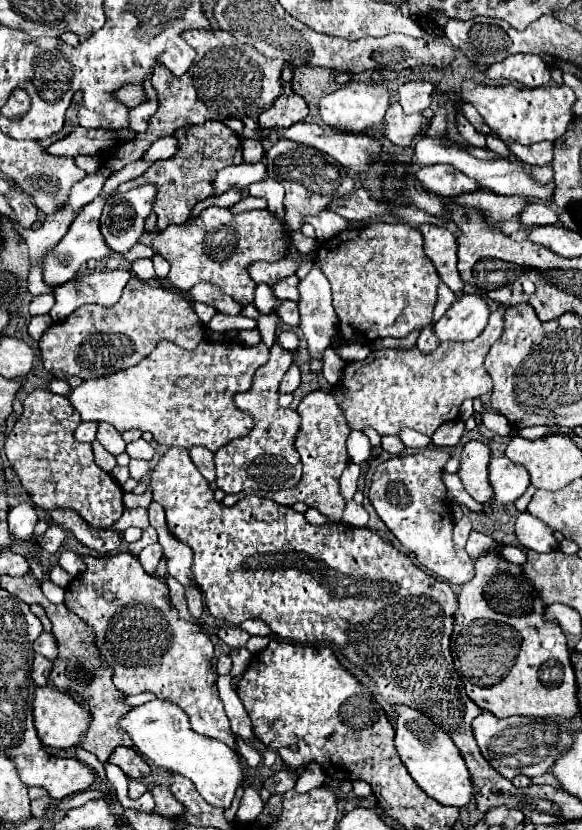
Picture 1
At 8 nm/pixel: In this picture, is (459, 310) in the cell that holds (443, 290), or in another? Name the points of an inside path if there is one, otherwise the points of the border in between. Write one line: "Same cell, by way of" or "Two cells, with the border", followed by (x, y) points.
Two cells, with the border (432, 326), (449, 310), (449, 306), (455, 302), (458, 295)

